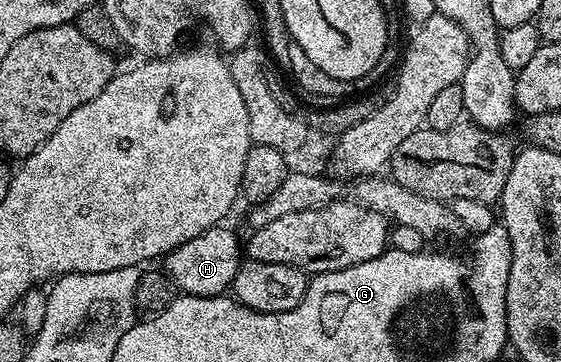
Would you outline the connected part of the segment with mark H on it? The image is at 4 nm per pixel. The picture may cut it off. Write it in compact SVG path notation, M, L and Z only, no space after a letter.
M218 224L213 229L195 236L195 240L187 240L187 244L179 244L163 259L164 273L169 275L174 287L181 294L193 294L196 298L216 298L230 289L243 265L243 246L224 225Z

